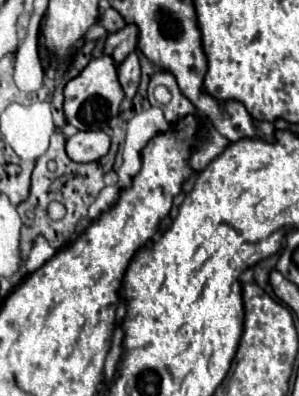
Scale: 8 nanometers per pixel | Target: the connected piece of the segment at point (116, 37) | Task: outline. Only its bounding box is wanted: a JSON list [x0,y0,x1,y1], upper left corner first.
[104,25,138,65]

